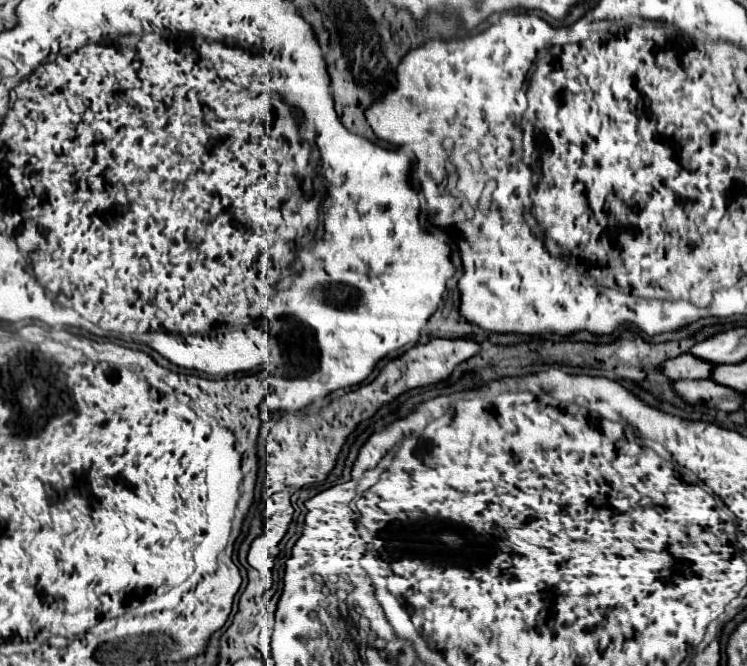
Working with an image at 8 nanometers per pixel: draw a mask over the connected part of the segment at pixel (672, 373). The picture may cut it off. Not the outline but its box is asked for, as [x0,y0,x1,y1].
[662,353,712,381]

